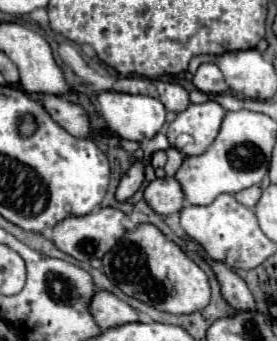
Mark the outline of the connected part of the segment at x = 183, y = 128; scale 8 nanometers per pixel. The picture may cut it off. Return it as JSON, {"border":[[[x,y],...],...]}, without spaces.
{"border":[[[216,102],[190,104],[168,126],[168,142],[184,156],[200,156],[214,142],[226,110]]]}

